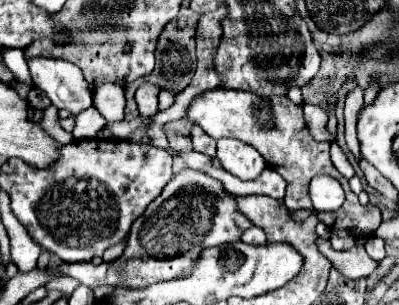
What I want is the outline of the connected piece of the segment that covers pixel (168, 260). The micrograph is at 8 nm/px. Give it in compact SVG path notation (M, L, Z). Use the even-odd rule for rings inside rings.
M185 168L173 176L173 180L163 188L163 192L147 206L147 210L133 222L129 232L129 242L121 258L93 266L91 262L59 266L59 272L77 278L81 284L95 286L127 286L145 288L155 282L177 280L187 276L197 262L197 256L205 248L219 246L225 242L237 242L241 234L251 228L249 218L237 212L237 196L229 194L219 180L213 176Z

